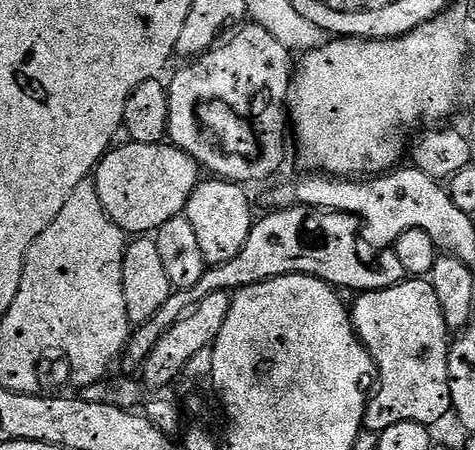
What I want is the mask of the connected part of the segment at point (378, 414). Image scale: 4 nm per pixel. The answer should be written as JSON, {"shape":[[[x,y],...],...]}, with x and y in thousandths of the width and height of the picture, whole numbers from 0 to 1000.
{"shape":[[[848,620],[838,633],[815,642],[752,653],[749,667],[754,671],[741,678],[745,736],[787,802],[792,867],[796,864],[796,876],[789,882],[785,876],[783,889],[771,902],[768,951],[777,960],[800,964],[817,949],[834,949],[834,940],[884,940],[914,949],[914,942],[952,909],[943,833],[952,740],[935,718],[918,647],[905,636],[903,622]]]}

